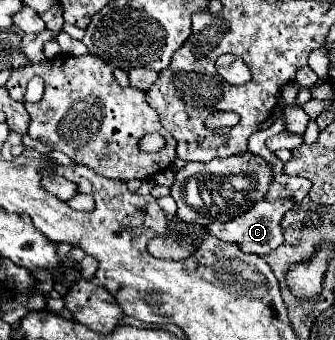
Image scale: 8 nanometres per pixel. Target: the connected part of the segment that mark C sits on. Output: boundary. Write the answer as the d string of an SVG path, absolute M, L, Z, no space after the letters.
M279 118L271 128L265 129L265 132L259 132L259 134L253 134L251 140L248 140L248 150L251 154L257 154L261 158L265 159L271 164L273 168L273 180L267 188L267 194L261 202L257 202L251 210L247 210L245 214L233 218L231 222L211 222L207 226L207 232L223 242L231 242L231 244L237 244L239 250L243 250L245 254L255 254L255 256L269 256L273 250L277 250L281 244L283 244L283 230L281 230L281 220L285 216L287 210L293 208L295 202L301 202L309 190L311 190L311 184L305 180L305 178L293 178L293 176L285 176L283 174L283 162L265 146L265 136L271 136L271 134L279 134L283 130L283 118Z

